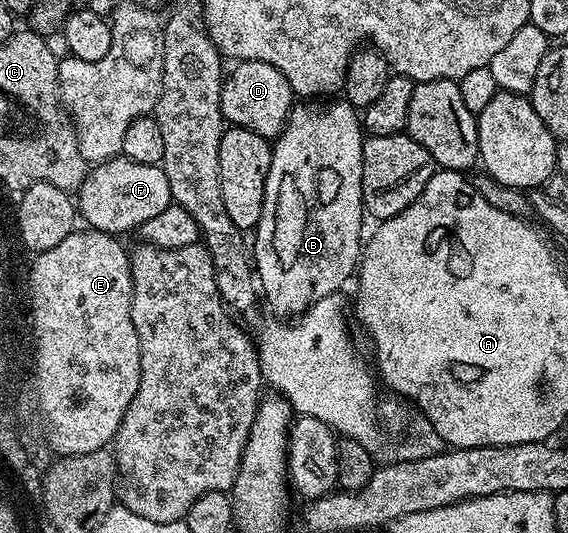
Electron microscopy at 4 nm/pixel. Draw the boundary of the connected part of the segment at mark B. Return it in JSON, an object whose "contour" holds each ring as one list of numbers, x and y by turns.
{"contour":[[312,98,307,102,296,102,293,103,288,120,284,123,283,130,280,131,279,136,275,137,274,143,272,144,272,161,270,162,270,174,266,178,266,194,264,195,264,201,262,202,262,218,256,223,254,229,254,235,256,235,256,244,254,240,254,271,258,277,258,288,264,296,268,299,268,304,272,307,272,312,276,318,299,318,312,307,316,301,322,299,324,296,334,296,341,291,340,287,347,282,348,279,353,279,354,273,357,271,360,257,362,255,362,236,360,240,360,231,364,228,364,220,366,221,366,213,364,210,364,199,362,198,362,150,364,149,364,141,366,139,366,133,362,127,361,117,358,115,357,109,353,108,347,100,343,98]]}

